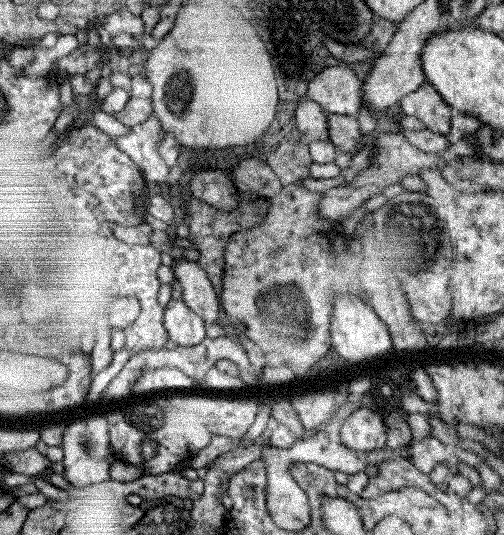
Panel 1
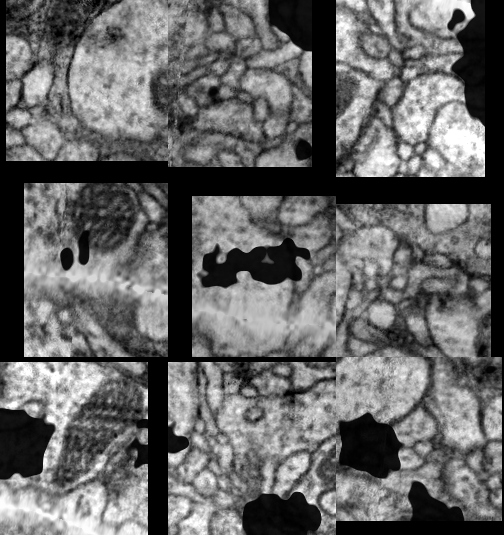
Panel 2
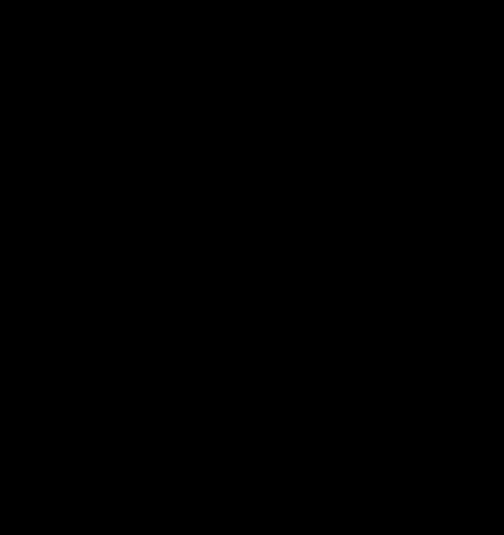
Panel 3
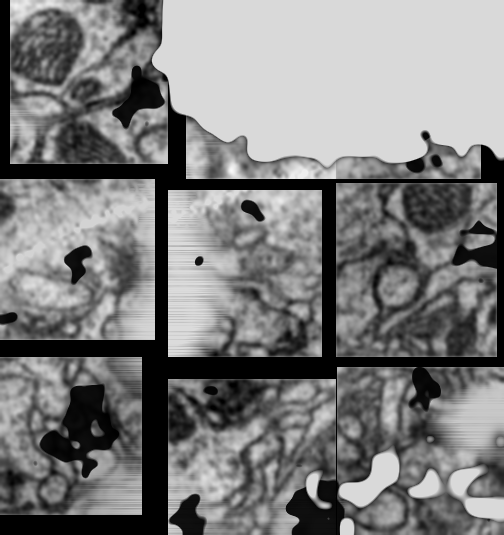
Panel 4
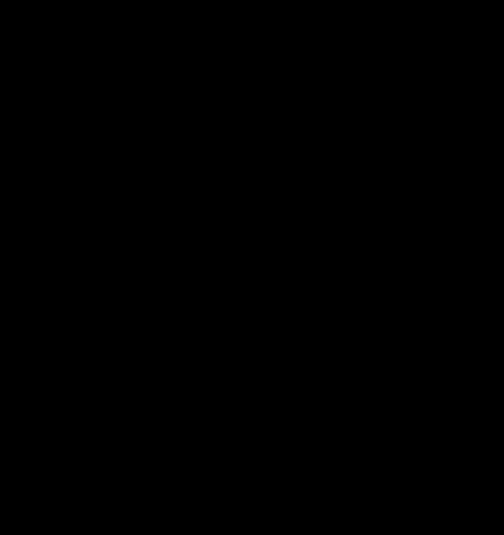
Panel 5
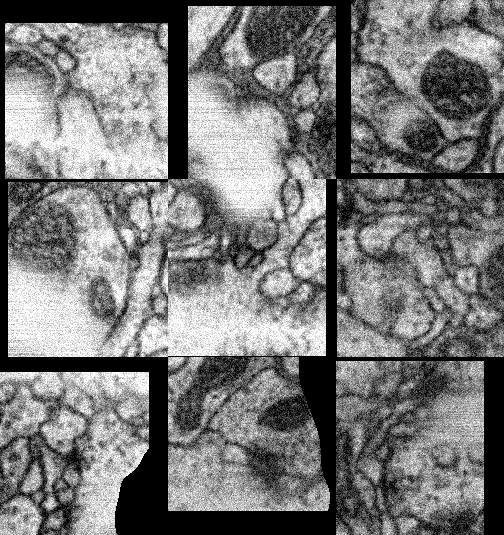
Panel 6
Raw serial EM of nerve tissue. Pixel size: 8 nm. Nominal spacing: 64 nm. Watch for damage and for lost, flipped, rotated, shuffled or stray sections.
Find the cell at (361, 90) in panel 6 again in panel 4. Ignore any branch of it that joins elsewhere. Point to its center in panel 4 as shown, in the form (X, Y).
(126, 61)

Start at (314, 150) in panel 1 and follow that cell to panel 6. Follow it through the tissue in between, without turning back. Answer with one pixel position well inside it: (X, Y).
(305, 121)

